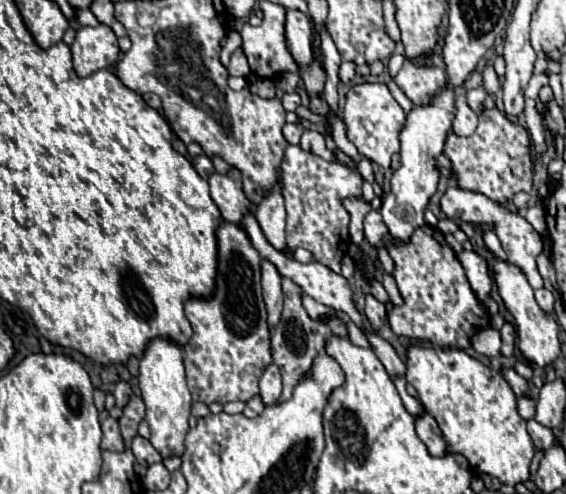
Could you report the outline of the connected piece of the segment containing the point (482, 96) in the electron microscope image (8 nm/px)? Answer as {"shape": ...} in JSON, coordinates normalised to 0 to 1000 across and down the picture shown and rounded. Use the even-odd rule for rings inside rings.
{"shape":[[[841,178],[841,182],[827,182],[823,186],[827,194],[827,211],[834,215],[834,223],[841,227],[852,227],[855,223],[855,202],[859,202],[859,186],[852,178]]]}

